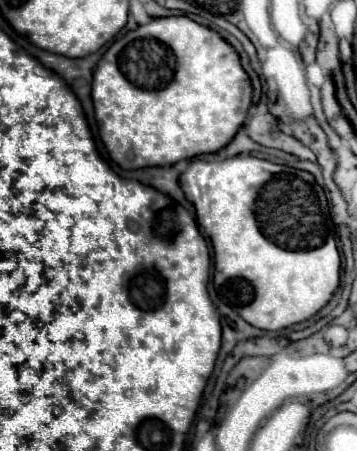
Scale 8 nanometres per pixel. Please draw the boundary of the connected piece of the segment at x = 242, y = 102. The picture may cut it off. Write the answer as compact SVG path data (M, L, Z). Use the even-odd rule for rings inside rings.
M187 16L153 18L149 24L127 32L109 46L93 72L93 104L99 136L109 158L125 170L171 166L179 160L221 150L243 126L251 94L249 76L235 48L217 32Z

